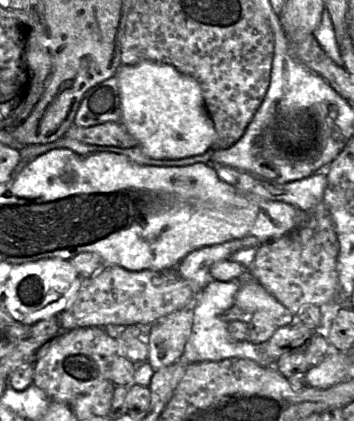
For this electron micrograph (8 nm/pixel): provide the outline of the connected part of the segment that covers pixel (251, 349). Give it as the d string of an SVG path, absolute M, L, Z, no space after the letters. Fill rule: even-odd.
M213 280L195 297L190 307L194 314L192 332L183 354L174 364L242 358L262 366L275 366L276 361L267 353L267 342L256 344L249 340L236 341L228 332L228 323L222 319L222 315L235 304L239 288L239 282Z

